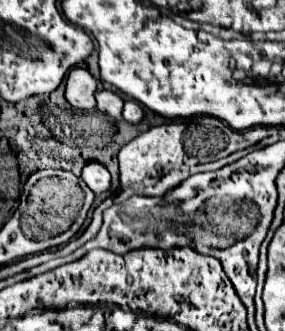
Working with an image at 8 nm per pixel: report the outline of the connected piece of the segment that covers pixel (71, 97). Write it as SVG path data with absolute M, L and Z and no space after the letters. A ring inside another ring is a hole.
M73 67L69 71L65 97L73 107L83 111L95 109L95 91L97 91L97 81L87 69Z

